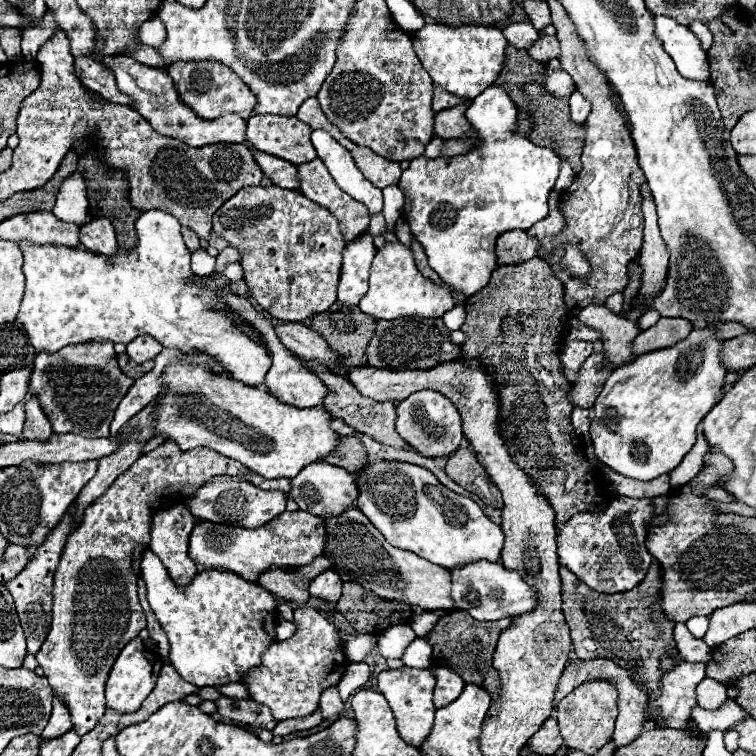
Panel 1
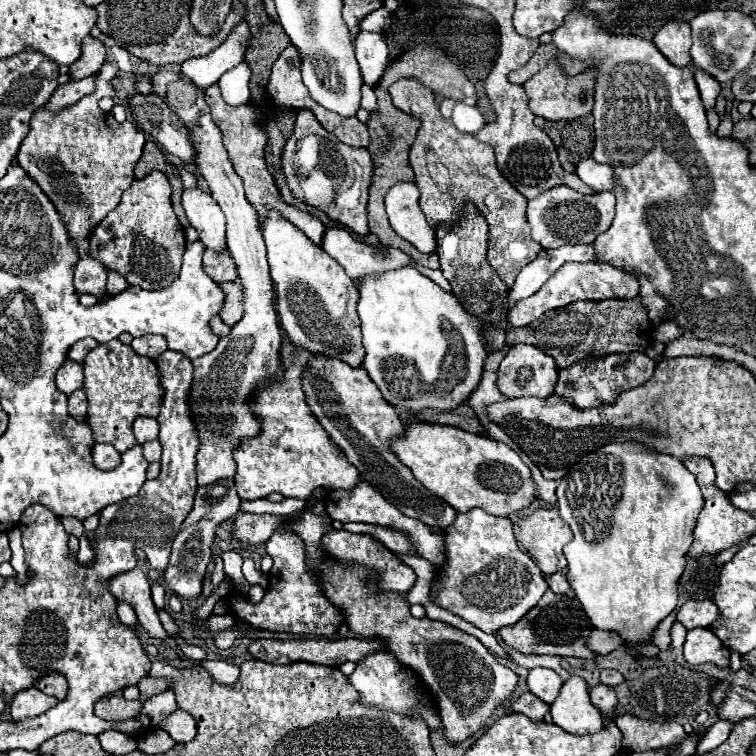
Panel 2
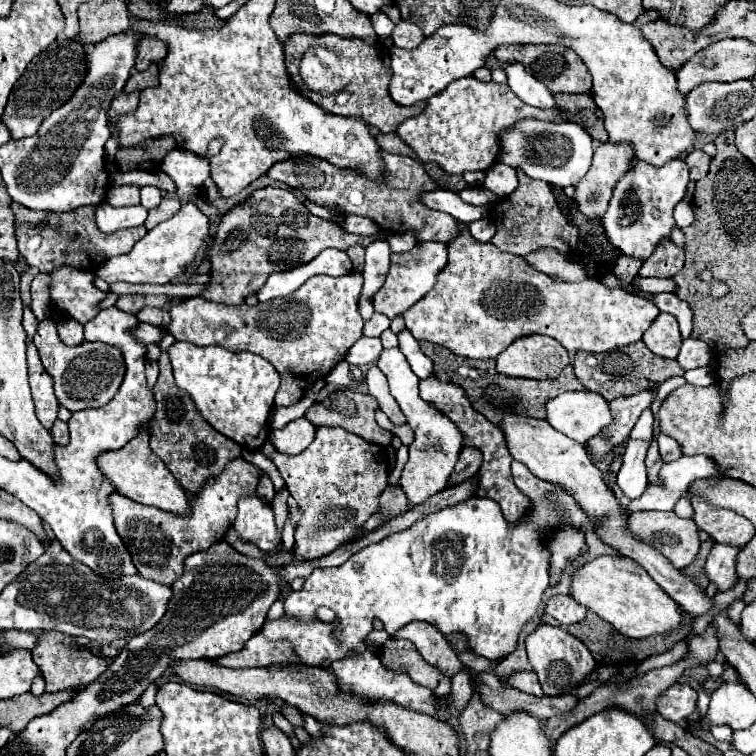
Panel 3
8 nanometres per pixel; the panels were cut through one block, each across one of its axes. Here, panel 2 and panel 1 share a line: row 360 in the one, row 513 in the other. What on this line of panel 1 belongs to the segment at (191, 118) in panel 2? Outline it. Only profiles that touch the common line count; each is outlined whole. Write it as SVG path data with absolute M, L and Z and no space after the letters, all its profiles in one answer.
M214 476L212 480L208 480L208 484L202 484L200 490L196 490L192 496L186 496L184 502L190 506L190 512L200 520L240 528L260 528L286 510L286 500L288 496L284 492L260 490L246 480L236 480L234 476Z

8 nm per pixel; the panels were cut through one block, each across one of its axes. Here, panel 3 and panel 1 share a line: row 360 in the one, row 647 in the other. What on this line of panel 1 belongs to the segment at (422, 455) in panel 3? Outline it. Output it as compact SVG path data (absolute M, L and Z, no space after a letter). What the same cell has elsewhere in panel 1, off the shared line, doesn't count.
M408 624L390 626L378 636L378 652L386 660L400 660L414 638L416 634Z

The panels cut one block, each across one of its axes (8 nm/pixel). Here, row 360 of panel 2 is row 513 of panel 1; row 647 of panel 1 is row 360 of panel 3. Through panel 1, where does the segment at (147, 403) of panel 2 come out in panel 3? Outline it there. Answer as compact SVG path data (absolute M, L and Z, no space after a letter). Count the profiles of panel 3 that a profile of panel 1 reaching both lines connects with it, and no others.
M42 320L38 324L34 344L38 346L40 360L46 372L54 378L54 390L60 406L68 408L70 412L106 406L114 398L114 394L118 392L124 380L126 364L120 348L108 346L104 342L88 342L88 340L84 340L78 346L66 346L60 340L56 332L56 324L52 320Z

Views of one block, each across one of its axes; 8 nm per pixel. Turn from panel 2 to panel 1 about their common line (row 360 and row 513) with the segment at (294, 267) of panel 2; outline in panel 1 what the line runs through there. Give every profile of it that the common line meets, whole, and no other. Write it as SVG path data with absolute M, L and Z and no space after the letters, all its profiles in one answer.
M348 508L340 518L326 518L324 556L332 560L334 570L344 582L358 582L360 586L376 592L380 598L406 602L424 610L456 610L450 598L450 570L436 566L412 552L390 546L358 508Z

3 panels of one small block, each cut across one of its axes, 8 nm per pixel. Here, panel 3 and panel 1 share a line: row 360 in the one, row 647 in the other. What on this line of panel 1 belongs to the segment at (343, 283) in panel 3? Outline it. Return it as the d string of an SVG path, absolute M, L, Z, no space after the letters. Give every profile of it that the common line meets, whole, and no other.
M300 608L294 612L294 622L298 630L292 638L272 644L264 652L264 664L248 674L246 686L252 700L268 706L276 720L304 718L318 710L320 694L336 686L348 668L346 654L338 642L338 628L312 608Z

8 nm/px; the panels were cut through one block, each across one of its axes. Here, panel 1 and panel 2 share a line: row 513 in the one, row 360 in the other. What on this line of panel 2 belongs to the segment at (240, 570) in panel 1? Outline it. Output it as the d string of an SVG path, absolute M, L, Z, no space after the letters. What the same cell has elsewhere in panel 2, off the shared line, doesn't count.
M290 342L282 344L280 354L286 368L284 382L278 382L268 390L260 390L260 394L256 394L254 398L254 410L260 418L262 432L258 438L246 440L234 450L238 464L236 490L240 492L240 498L258 500L266 498L272 492L280 492L286 498L308 502L316 488L352 490L352 486L360 482L360 474L320 426L320 422L308 408L300 386L302 368L312 354L308 350L294 348Z

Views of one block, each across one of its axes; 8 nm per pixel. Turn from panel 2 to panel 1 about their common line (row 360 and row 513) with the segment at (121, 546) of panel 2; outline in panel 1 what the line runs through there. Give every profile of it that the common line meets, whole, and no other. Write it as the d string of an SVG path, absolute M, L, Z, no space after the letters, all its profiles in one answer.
M184 504L158 510L152 520L152 540L148 548L162 560L178 586L188 586L196 576L196 564L188 556L188 538L194 528L194 516Z

